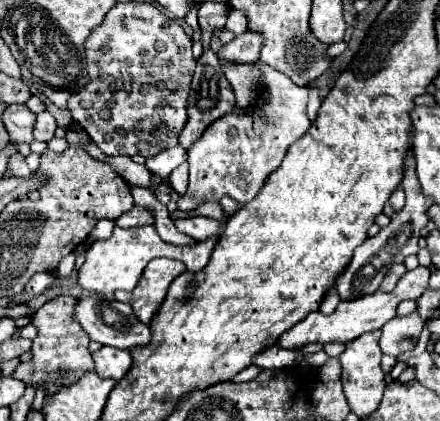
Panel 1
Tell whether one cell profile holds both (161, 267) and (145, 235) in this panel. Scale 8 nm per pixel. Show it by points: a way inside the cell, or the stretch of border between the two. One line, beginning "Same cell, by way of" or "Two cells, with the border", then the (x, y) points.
Two cells, with the border (113, 295), (117, 291), (133, 290), (138, 280), (140, 280), (144, 268), (153, 259), (159, 257), (183, 262), (186, 265), (186, 271)

